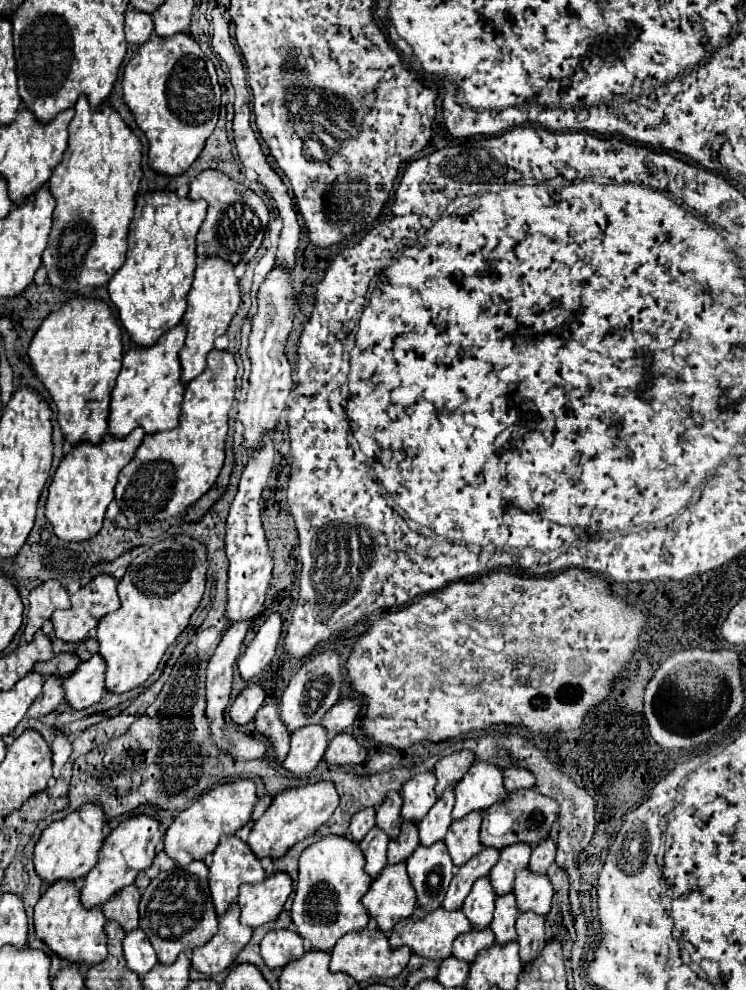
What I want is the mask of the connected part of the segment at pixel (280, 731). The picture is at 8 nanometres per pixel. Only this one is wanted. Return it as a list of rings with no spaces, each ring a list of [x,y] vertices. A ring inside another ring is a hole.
[[[279,700],[265,704],[257,716],[255,716],[255,726],[257,732],[269,738],[273,746],[273,756],[277,762],[283,762],[287,752],[289,752],[289,742],[291,742],[291,732],[285,726],[285,722],[279,718]]]

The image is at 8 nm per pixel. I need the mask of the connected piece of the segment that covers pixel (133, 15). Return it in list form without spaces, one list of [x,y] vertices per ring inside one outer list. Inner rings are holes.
[[[129,8],[125,14],[125,34],[127,34],[127,42],[131,44],[141,44],[149,40],[149,36],[153,34],[151,14]]]

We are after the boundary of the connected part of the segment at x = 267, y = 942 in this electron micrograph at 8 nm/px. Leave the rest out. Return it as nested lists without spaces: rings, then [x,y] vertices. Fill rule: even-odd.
[[[271,930],[261,940],[261,956],[273,970],[283,968],[293,958],[305,952],[303,940],[295,930]]]

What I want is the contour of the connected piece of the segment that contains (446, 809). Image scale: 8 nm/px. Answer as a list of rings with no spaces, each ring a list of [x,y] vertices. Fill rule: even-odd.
[[[447,786],[445,792],[441,794],[441,798],[431,806],[431,810],[427,812],[427,816],[421,820],[419,826],[419,840],[421,844],[429,846],[433,842],[437,842],[437,838],[445,838],[445,832],[451,824],[451,810],[455,804],[455,794],[453,794],[453,786]]]

